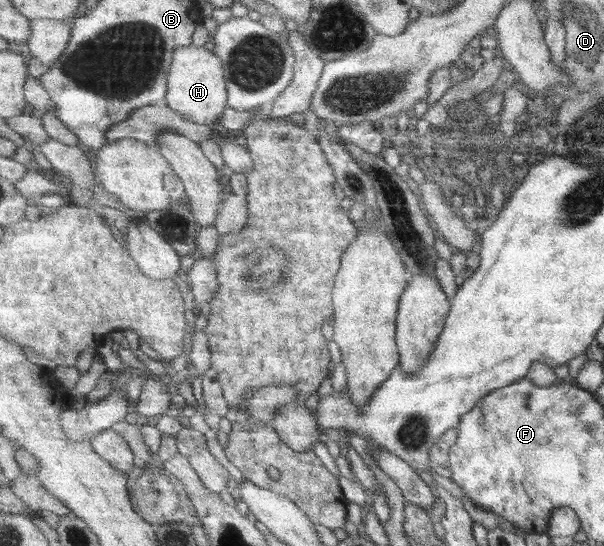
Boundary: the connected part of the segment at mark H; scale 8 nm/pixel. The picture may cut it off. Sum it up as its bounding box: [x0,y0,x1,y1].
[165,45,228,127]

